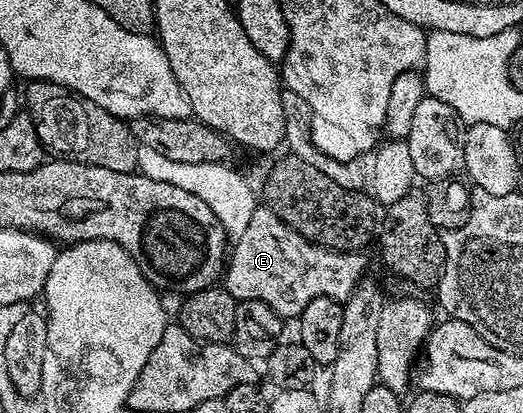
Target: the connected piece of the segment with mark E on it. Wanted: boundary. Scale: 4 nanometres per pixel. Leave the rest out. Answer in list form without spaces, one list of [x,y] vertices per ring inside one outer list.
[[[257,207],[250,215],[246,231],[235,238],[226,268],[222,274],[223,288],[235,301],[258,300],[268,304],[281,319],[299,318],[310,299],[329,297],[341,303],[347,301],[356,284],[365,276],[364,253],[325,249],[307,241],[294,231],[274,211]]]

